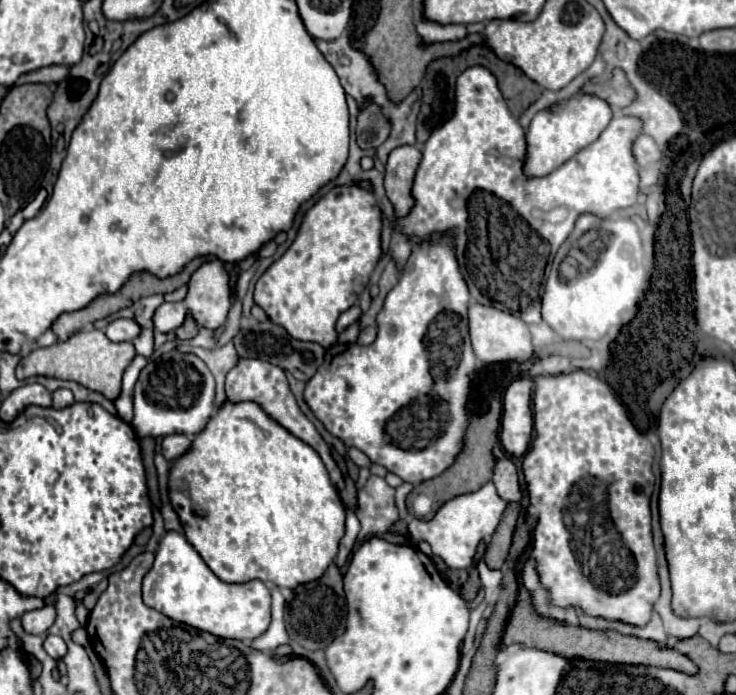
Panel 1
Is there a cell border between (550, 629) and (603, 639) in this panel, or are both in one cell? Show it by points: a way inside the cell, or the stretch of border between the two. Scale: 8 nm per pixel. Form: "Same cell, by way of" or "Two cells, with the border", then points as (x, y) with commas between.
Same cell, by way of (577, 645)

